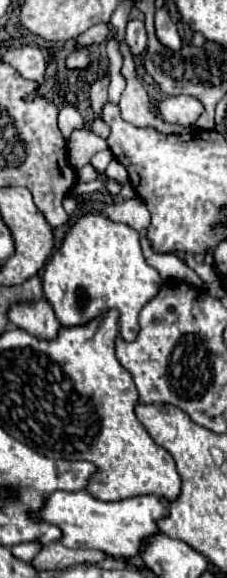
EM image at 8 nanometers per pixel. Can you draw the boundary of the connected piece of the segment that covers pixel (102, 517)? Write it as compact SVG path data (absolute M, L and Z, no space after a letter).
M56 492L48 502L44 504L44 510L40 510L40 518L44 522L52 522L54 526L60 526L62 540L60 544L68 548L92 548L106 552L114 558L136 558L144 546L144 542L158 534L158 520L168 516L166 504L156 496L136 496L126 498L118 502L102 502L82 492Z

